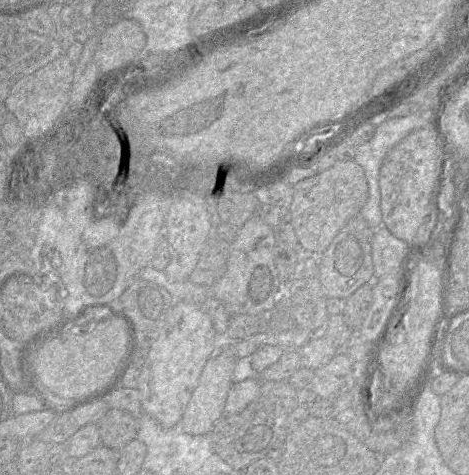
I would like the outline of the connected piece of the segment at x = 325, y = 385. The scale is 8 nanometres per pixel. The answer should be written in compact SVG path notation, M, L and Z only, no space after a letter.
M337 353L327 364L314 370L314 377L309 388L313 390L319 398L335 398L341 387L348 385L349 390L351 371L352 362L350 359L343 353Z

